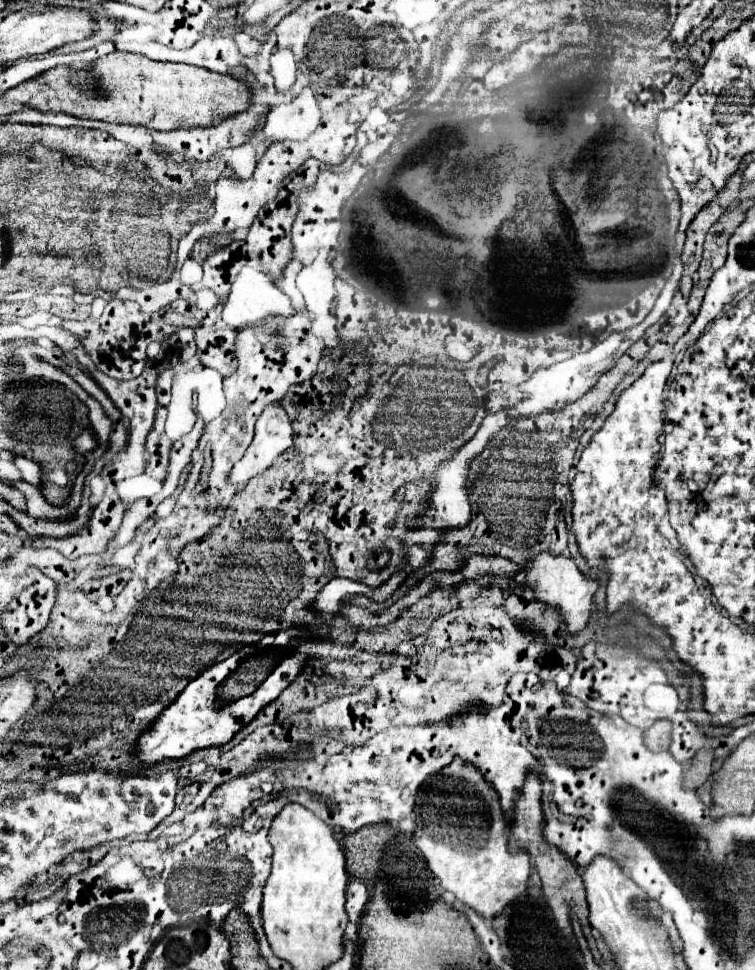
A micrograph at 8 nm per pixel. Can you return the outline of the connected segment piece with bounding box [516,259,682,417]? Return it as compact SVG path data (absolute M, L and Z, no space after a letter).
M678 259L676 267L674 267L674 273L672 273L672 277L666 281L666 285L664 285L664 289L662 289L662 293L660 293L660 297L658 297L654 309L652 309L652 311L648 313L648 317L646 317L640 325L636 325L634 329L628 329L628 331L624 331L624 333L622 333L622 331L620 331L620 333L612 333L606 341L602 341L600 345L596 345L596 347L590 349L588 353L574 355L574 357L570 357L568 361L560 361L560 363L556 363L556 365L552 365L552 367L546 367L546 369L538 369L526 383L520 385L520 389L522 389L524 393L528 393L528 399L524 399L524 401L516 407L518 417L534 417L534 415L540 415L540 413L546 413L546 411L560 411L560 409L564 409L568 403L572 403L572 401L580 399L582 395L586 395L588 391L592 391L592 389L596 387L596 383L598 383L598 377L600 377L602 373L610 371L610 369L616 365L616 361L624 355L624 351L626 351L632 343L636 343L636 341L644 335L644 331L646 331L650 325L654 325L654 323L666 313L666 309L668 309L670 303L672 303L672 297L674 297L674 291L676 291L676 287L678 287L678 279L680 279L680 277L682 277L682 263L680 263L680 259Z

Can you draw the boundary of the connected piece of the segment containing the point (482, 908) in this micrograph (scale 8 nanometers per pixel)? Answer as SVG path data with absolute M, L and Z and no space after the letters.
M456 757L438 775L426 779L422 789L418 791L414 813L416 813L414 843L424 855L428 869L434 873L434 877L446 891L454 893L458 901L474 909L480 917L492 921L494 917L502 915L506 905L510 905L526 891L526 881L530 875L530 857L524 851L520 851L518 855L512 855L508 851L508 839L504 833L506 817L500 809L498 793L490 785L486 785L486 779L476 771L476 767L464 765L462 759Z

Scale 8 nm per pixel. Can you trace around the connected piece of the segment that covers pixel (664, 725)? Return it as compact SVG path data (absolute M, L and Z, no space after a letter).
M656 721L650 729L644 731L644 745L650 751L666 751L670 745L670 731L672 725L668 721Z

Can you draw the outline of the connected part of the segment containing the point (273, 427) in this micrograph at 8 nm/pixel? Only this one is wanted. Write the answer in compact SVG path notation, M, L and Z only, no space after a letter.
M274 401L258 417L254 441L246 449L244 457L234 465L230 481L244 487L254 475L268 469L278 455L292 447L292 437L292 423L286 411L280 407L280 401Z

